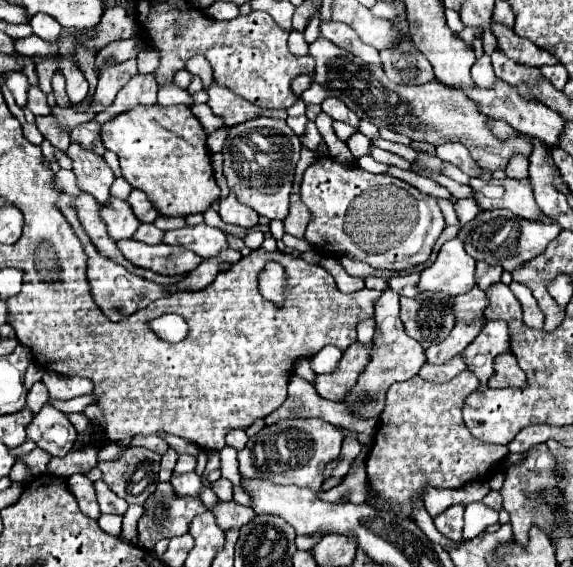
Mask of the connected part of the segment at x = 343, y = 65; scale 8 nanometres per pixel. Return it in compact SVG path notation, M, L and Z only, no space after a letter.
M323 36L309 44L309 54L317 60L317 68L311 76L313 82L321 84L331 96L341 98L361 120L373 122L377 128L389 128L411 136L411 140L431 142L433 146L445 142L461 142L469 148L471 156L485 170L497 170L507 164L513 152L531 154L531 142L525 138L499 140L487 128L485 116L477 110L477 104L469 100L461 90L441 86L437 80L421 86L405 86L391 82L381 66L365 64L351 52L335 46Z

